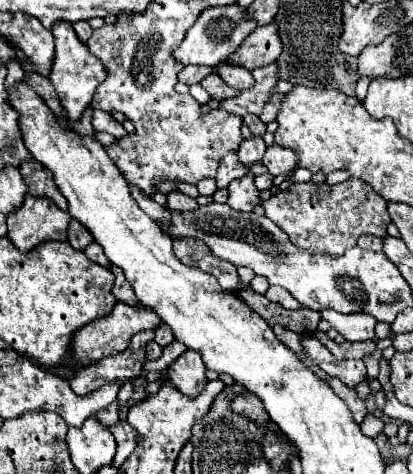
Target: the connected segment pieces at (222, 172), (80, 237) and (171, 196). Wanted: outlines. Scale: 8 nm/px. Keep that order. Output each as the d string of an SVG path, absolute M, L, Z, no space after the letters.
M231 152L227 154L221 164L219 164L219 170L217 170L217 176L215 176L215 182L217 182L217 188L227 188L229 182L233 182L235 178L239 176L245 176L245 168L241 166L241 162L237 160L237 154Z
M71 220L67 230L67 242L77 250L85 250L93 242L93 236L89 236L89 230L83 224L79 224L77 220Z
M169 192L167 194L167 206L171 208L171 210L179 210L179 212L183 212L183 210L195 210L197 208L197 202L195 202L195 198L189 198L187 194L181 194L181 192Z

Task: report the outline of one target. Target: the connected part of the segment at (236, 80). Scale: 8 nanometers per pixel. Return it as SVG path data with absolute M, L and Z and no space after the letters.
M219 64L217 74L221 76L221 80L225 80L225 84L229 84L231 88L237 88L241 92L249 90L253 86L253 74L249 70L245 70L243 66Z

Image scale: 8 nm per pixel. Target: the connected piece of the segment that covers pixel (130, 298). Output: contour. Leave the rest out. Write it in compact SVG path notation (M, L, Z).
M111 266L111 272L115 274L115 284L113 284L113 296L119 300L119 302L125 302L125 304L131 304L131 306L137 306L137 298L129 286L129 282L125 280L121 268L117 266Z

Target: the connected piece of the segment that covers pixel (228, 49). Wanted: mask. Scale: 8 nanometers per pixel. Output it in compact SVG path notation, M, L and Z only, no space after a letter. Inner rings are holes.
M231 4L231 6L219 6L219 8L207 8L201 12L201 16L197 18L197 22L187 30L185 40L181 42L181 46L173 52L173 58L177 62L181 62L183 66L187 64L203 64L203 66L217 66L219 62L223 62L231 52L237 50L237 46L245 40L245 36L249 32L253 32L257 28L255 22L243 20L245 8Z

